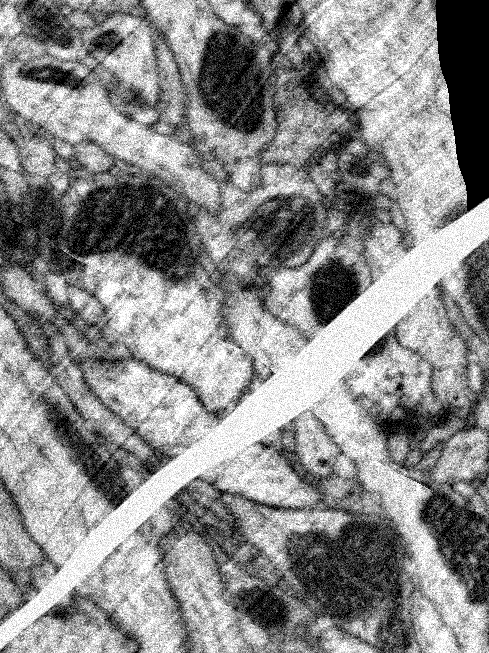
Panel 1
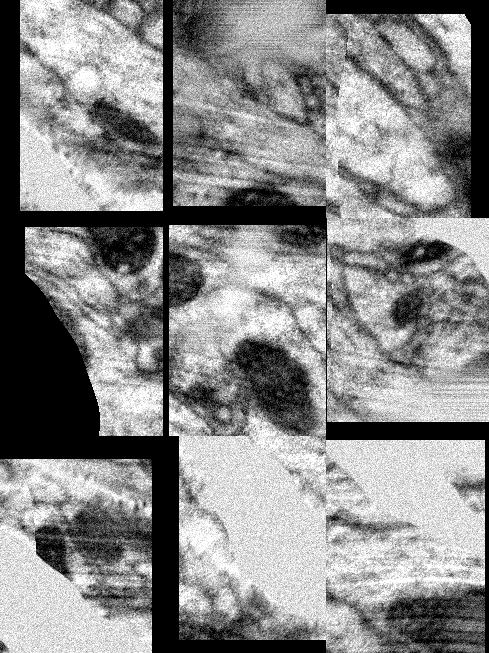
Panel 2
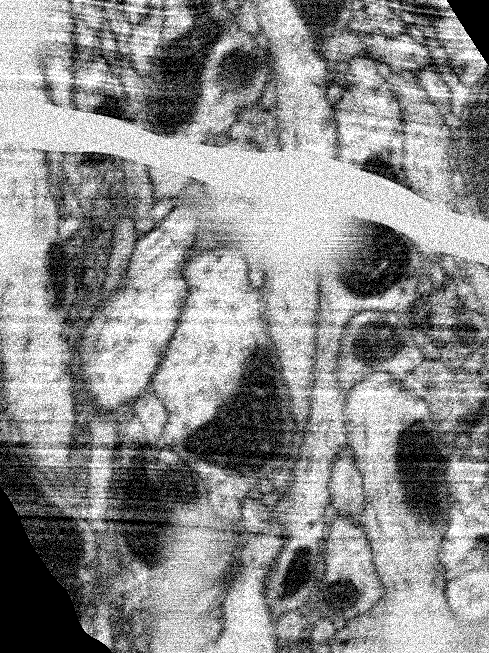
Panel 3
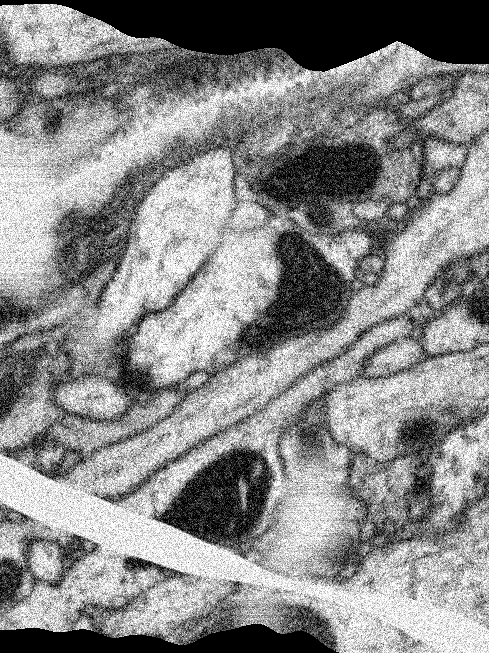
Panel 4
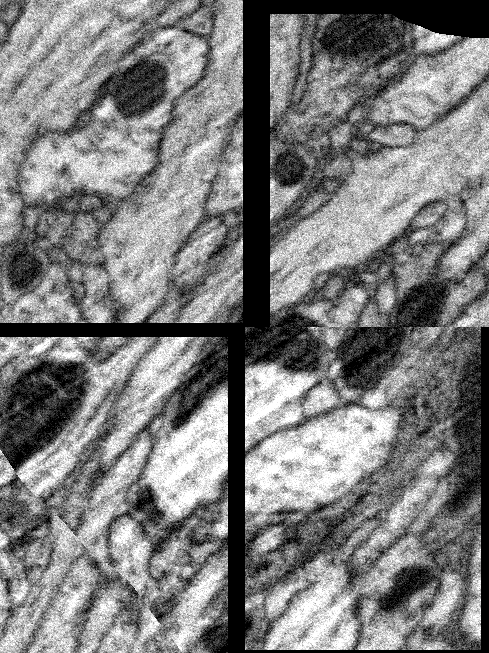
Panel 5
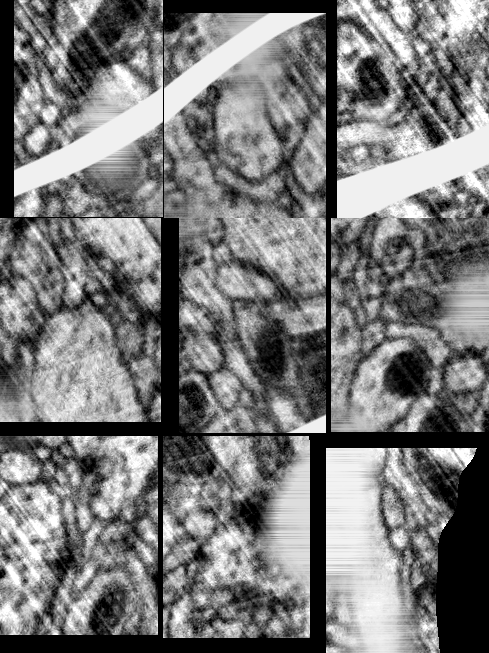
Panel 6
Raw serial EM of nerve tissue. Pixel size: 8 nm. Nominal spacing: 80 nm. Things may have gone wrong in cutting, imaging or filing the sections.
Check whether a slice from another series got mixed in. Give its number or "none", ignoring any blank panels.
6

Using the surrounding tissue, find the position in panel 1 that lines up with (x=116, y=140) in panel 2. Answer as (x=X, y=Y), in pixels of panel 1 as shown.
(x=122, y=476)

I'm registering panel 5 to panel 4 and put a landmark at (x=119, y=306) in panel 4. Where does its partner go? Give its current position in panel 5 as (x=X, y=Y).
(x=216, y=525)

